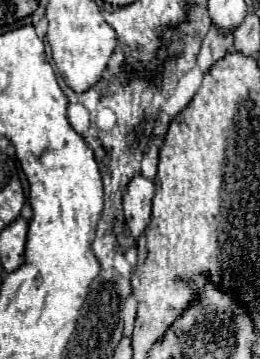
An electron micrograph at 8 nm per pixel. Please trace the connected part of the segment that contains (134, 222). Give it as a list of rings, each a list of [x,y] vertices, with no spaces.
[[[141,174],[131,178],[127,190],[123,192],[123,212],[127,220],[127,230],[133,238],[139,238],[139,234],[145,230],[151,218],[153,192],[155,192],[155,184]]]

